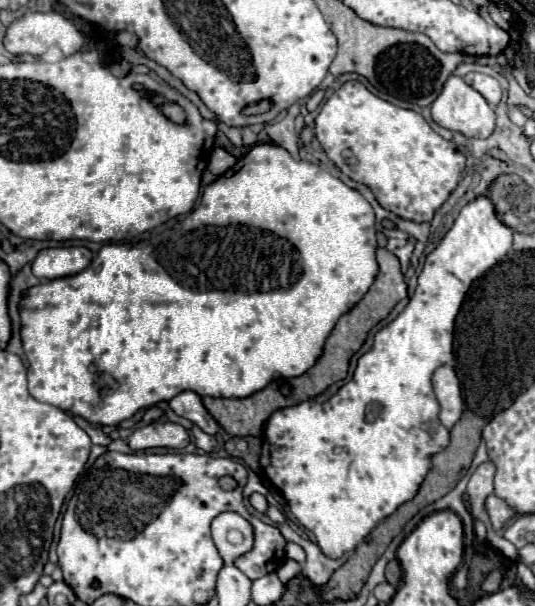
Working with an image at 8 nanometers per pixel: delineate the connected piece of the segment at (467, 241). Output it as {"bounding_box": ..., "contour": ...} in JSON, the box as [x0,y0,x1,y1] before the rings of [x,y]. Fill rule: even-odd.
{"bounding_box":[261,196,513,558],"contour":[[[487,196],[469,202],[441,244],[427,256],[409,304],[389,326],[375,334],[371,350],[357,360],[353,380],[343,384],[323,404],[305,400],[271,414],[265,430],[261,468],[283,492],[291,514],[315,534],[317,544],[327,556],[339,558],[353,552],[383,518],[409,502],[431,470],[431,456],[449,444],[449,430],[445,426],[439,428],[439,404],[431,388],[431,376],[435,368],[453,360],[453,326],[469,286],[509,252],[511,242],[513,230],[495,216]],[[371,402],[379,402],[383,410],[373,424],[367,424],[365,408]]]}

